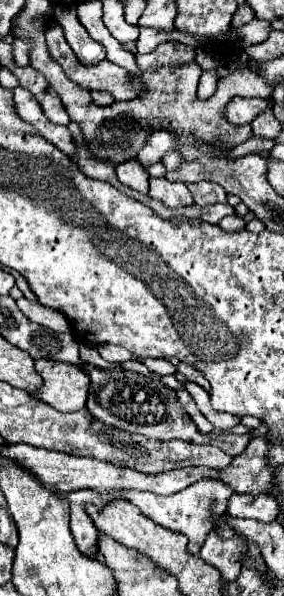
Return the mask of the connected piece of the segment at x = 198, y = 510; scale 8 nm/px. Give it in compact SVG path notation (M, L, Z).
M200 480L172 496L156 496L152 492L130 490L130 492L110 492L108 500L124 498L124 500L132 502L134 506L138 506L142 510L142 514L146 514L150 520L162 524L164 528L170 528L174 532L188 536L188 552L198 556L208 532L214 528L214 522L210 518L210 502L216 502L216 506L226 506L230 494L232 494L232 488L228 484L224 484L222 480Z

